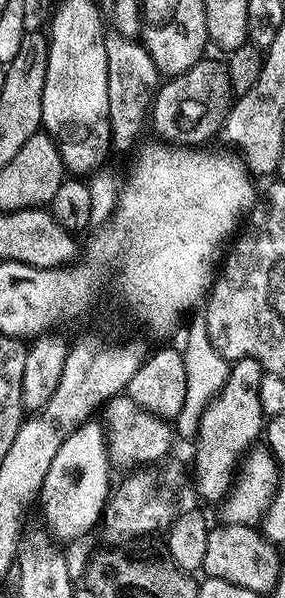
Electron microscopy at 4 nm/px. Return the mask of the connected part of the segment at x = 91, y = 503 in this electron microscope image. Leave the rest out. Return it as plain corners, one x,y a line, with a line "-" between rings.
95,421
80,424
57,450
40,492
42,507
53,532
59,531
70,539
78,539
99,526
112,492
110,471
112,464
107,428

